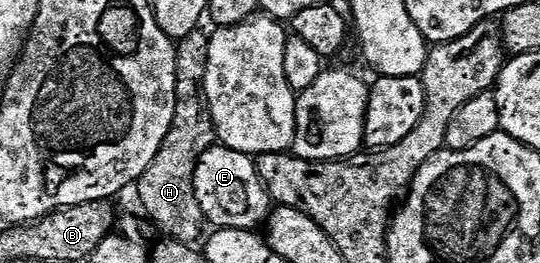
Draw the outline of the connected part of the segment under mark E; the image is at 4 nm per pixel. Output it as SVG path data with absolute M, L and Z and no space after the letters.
M222 145L201 153L201 161L197 161L197 169L193 173L193 189L197 193L197 205L201 205L204 220L215 229L228 227L255 231L258 223L259 226L266 224L273 210L273 200L257 173L255 159Z

